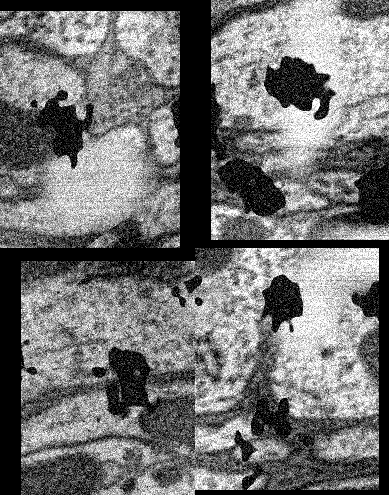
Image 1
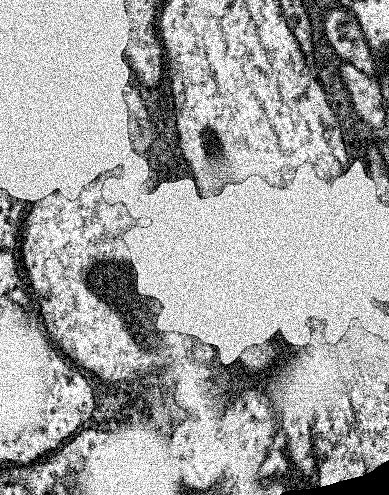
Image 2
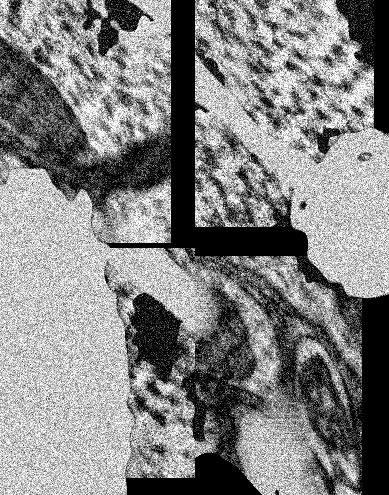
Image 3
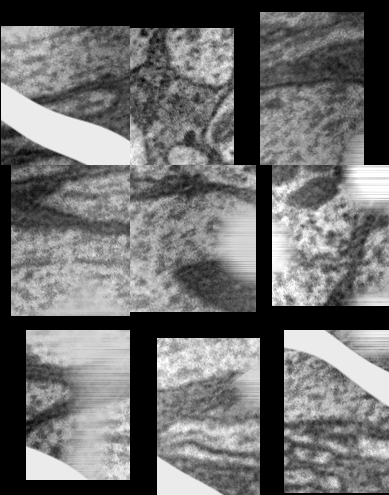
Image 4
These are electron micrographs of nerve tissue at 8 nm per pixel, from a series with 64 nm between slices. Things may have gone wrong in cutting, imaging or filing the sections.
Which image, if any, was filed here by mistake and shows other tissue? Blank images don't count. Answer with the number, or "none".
3

